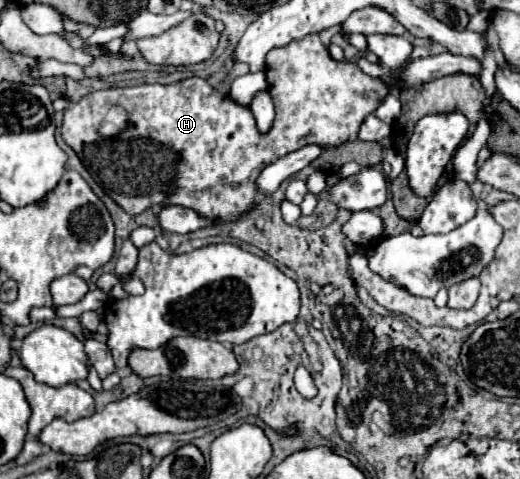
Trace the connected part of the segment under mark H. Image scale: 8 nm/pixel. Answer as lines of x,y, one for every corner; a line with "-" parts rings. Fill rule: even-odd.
309,35
287,43
279,51
271,51
267,55
267,81
277,115
271,131
265,135
257,131
255,117
249,107
243,107
231,97
221,95
217,89
209,87
205,79
199,77
191,77
173,85
155,83
89,93
81,101
71,103
65,109
65,123
61,127
61,135
63,141
77,153
81,163
87,165
89,173
97,175
95,179
101,189
129,215
137,215
143,213
147,207
167,203
197,209
197,213
205,217
219,217
219,221
225,223
235,221
237,217
253,209
253,205
257,203
257,191
253,181
265,165
305,145
337,147
345,141
355,141
365,117
375,113
375,109
389,93
405,89
405,85
397,77
393,77
391,85
387,85
383,79
365,75
355,63
333,61
319,35
-
111,105
123,105
127,109
127,113
131,115
133,129
121,133
119,137
99,141
97,129

